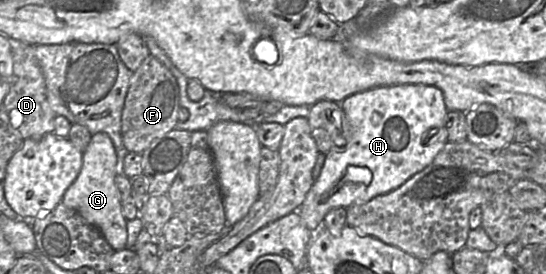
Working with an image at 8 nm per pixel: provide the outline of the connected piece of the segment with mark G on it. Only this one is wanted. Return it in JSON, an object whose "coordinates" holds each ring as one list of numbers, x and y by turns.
{"coordinates":[[104,132,92,135,83,152,81,170,65,191,61,203,77,210,85,220,95,226,115,250,123,250,127,243,127,219,122,213,122,201,115,185,117,154,111,138]]}

